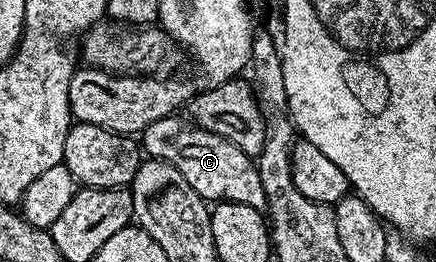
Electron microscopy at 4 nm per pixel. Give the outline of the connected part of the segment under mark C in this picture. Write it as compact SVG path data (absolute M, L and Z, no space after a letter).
M172 114L159 121L151 121L151 125L140 132L139 143L144 154L148 158L162 159L175 165L175 169L183 173L187 185L191 185L191 189L195 189L195 193L199 193L203 200L242 203L264 212L266 206L263 181L259 181L259 169L254 156L243 153L243 149L215 133L200 130L192 122L177 118L181 117Z

